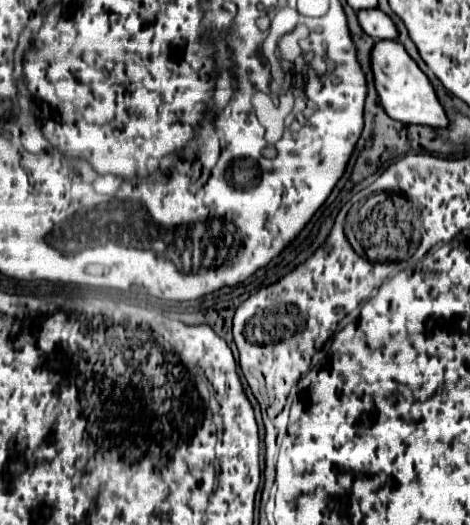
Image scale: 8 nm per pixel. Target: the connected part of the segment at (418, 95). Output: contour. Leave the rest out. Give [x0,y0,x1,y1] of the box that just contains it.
[372,41,448,129]

